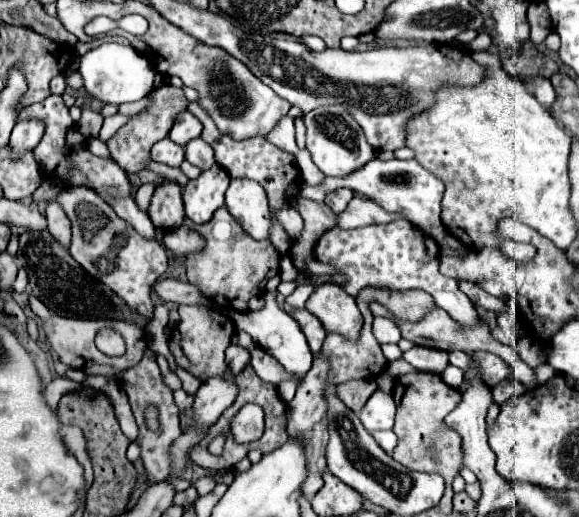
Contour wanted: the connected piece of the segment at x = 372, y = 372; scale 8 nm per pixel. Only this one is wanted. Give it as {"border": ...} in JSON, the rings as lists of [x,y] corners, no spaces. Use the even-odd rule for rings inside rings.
{"border":[[[356,297],[356,303],[364,317],[364,327],[360,331],[360,337],[356,341],[348,341],[348,339],[342,339],[340,335],[328,335],[324,341],[324,347],[322,347],[322,353],[330,353],[330,363],[334,365],[334,373],[330,373],[330,383],[334,383],[334,385],[346,383],[350,379],[374,379],[376,375],[380,375],[386,369],[386,363],[388,363],[378,341],[372,335],[372,311],[370,311],[368,303],[362,297]]]}

